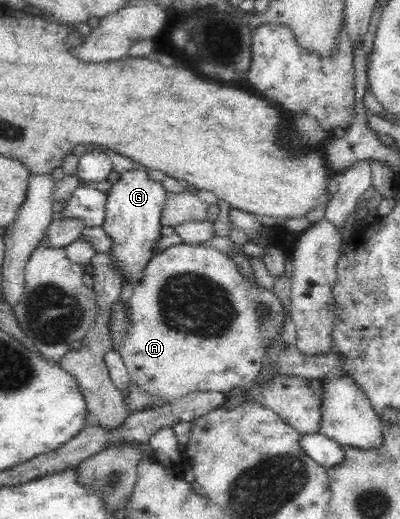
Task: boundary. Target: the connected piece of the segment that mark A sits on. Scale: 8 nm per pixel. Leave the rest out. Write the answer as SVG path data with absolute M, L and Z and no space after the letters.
M182 242L166 248L151 256L143 272L142 281L135 284L128 300L131 322L120 348L128 375L139 389L165 404L192 392L227 393L233 388L241 388L246 400L266 405L301 435L317 432L321 418L320 397L308 379L276 374L271 380L259 380L261 368L267 364L267 349L281 337L288 314L272 289L245 279L229 254L205 244Z

